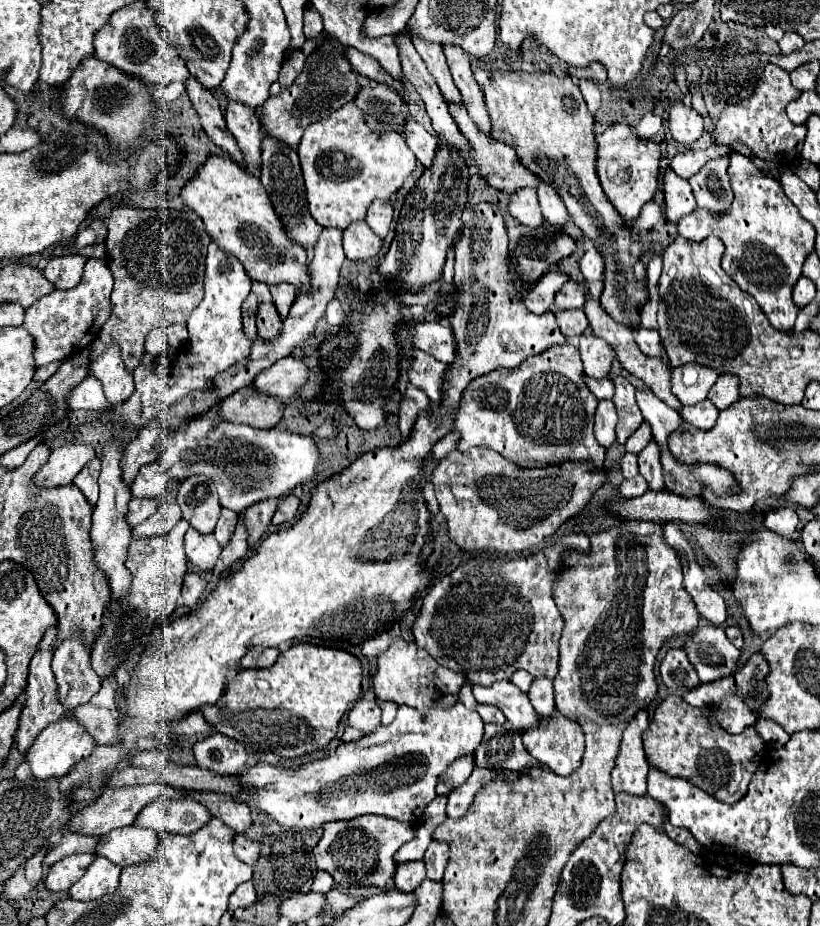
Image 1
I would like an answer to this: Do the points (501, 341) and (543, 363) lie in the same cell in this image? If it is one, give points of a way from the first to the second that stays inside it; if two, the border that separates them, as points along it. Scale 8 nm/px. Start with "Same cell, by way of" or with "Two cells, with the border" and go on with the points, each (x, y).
Two cells, with the border (482, 376), (500, 368), (517, 368), (524, 360), (527, 360), (530, 356), (541, 354), (551, 345), (565, 344), (569, 341)

